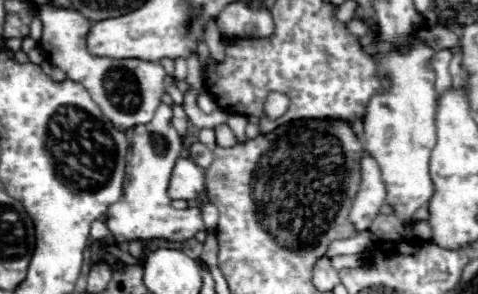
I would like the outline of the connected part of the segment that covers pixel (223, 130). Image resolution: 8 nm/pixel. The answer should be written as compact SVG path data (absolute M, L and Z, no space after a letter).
M220 124L220 126L216 126L214 132L216 132L216 144L218 144L218 146L230 148L230 146L236 146L236 144L238 144L238 138L234 136L234 132L230 130L228 124Z

